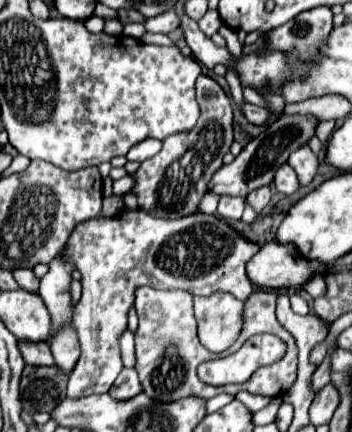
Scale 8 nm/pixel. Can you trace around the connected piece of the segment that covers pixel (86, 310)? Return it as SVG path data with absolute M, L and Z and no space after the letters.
M122 209L114 217L94 217L78 223L68 237L62 257L72 261L82 273L82 297L74 305L74 327L82 345L82 355L70 373L68 397L80 399L94 393L108 393L120 371L124 369L120 359L120 335L128 329L128 311L134 305L134 291L142 285L154 289L182 289L192 295L208 297L212 293L230 293L240 301L246 301L254 293L254 285L246 277L246 263L260 251L260 245L242 237L224 219L206 213L184 215L176 219L154 217L144 209Z

